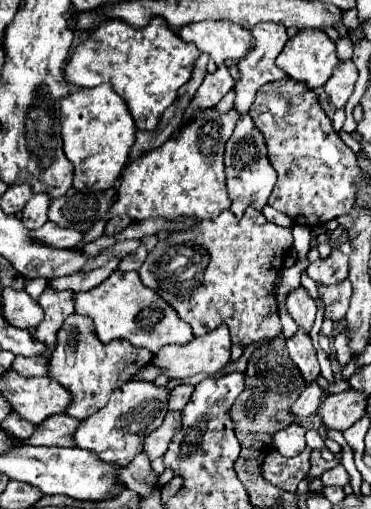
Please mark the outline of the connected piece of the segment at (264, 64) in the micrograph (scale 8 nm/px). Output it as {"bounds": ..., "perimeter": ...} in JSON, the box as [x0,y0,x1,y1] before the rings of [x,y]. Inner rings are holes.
{"bounds":[233,22,289,116],"perimeter":[[[265,22],[265,24],[257,24],[257,28],[253,28],[251,34],[253,34],[253,46],[251,46],[249,52],[237,62],[237,68],[239,68],[239,80],[237,80],[237,84],[235,84],[235,88],[233,88],[233,90],[235,90],[233,110],[235,110],[239,116],[243,116],[243,114],[249,112],[249,110],[247,110],[247,104],[253,104],[255,92],[257,92],[263,84],[285,78],[285,72],[281,72],[281,70],[275,66],[277,54],[283,50],[285,42],[289,40],[285,28],[281,28],[281,24]],[[251,86],[257,88],[257,90],[251,90]],[[251,94],[253,94],[253,96],[251,96]],[[247,100],[249,100],[249,102],[247,102]]]}

